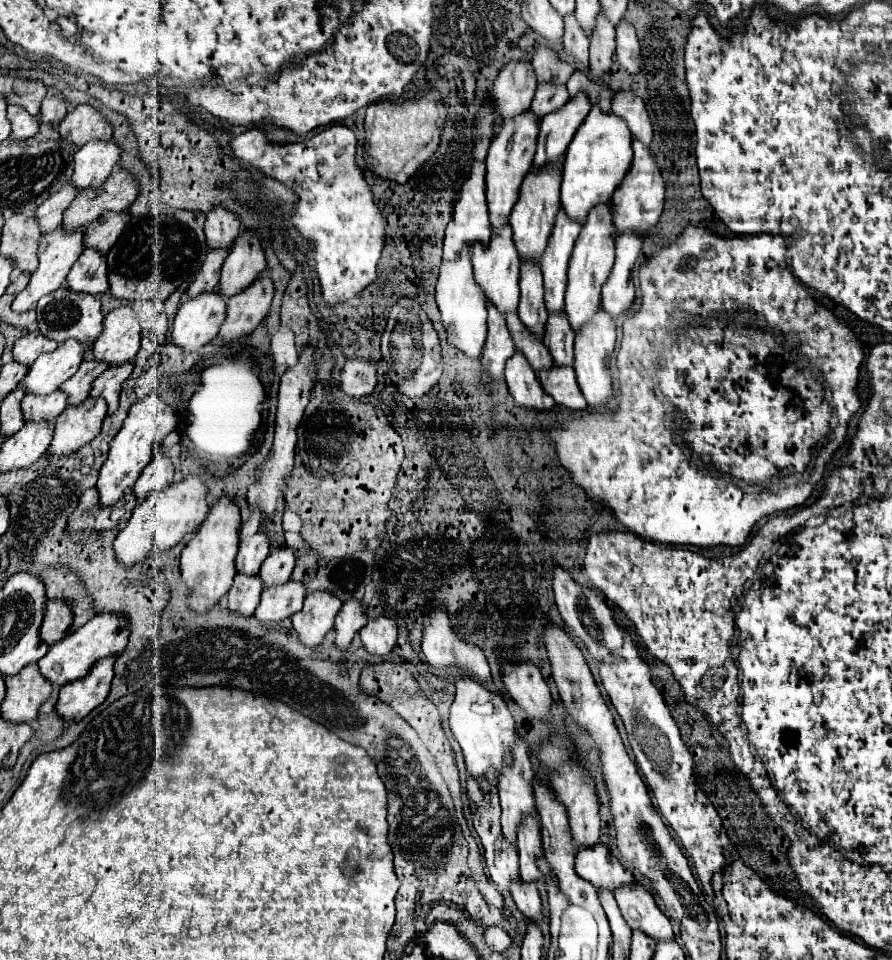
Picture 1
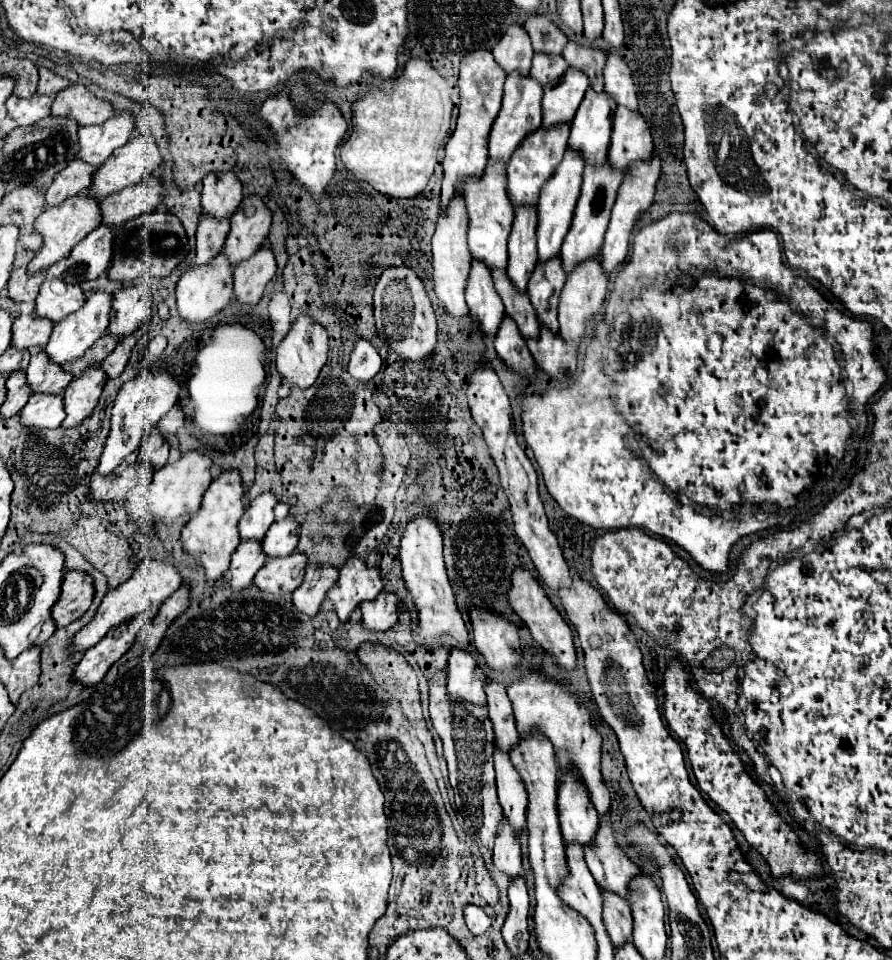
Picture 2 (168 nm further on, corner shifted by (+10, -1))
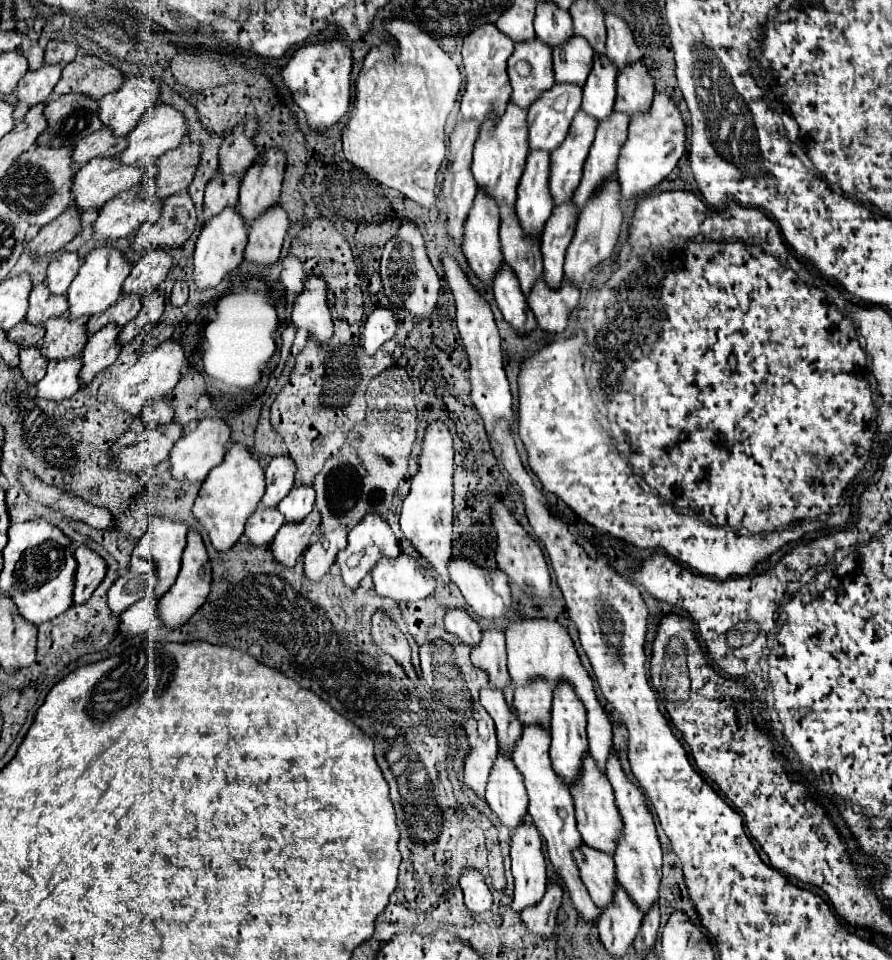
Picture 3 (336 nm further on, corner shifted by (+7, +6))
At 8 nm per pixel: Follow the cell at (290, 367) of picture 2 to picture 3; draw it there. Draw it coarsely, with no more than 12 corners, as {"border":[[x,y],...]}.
{"border":[[309,274],[295,298],[295,328],[329,342],[327,282]]}

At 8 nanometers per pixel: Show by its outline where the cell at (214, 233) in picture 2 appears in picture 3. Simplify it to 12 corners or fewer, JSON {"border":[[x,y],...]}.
{"border":[[219,176],[207,184],[205,216],[211,218],[223,208],[235,208],[239,178]]}

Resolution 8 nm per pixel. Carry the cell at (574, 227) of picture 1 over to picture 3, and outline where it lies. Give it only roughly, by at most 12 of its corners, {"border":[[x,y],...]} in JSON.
{"border":[[579,110],[551,154],[555,204],[571,200],[593,144],[595,118]]}

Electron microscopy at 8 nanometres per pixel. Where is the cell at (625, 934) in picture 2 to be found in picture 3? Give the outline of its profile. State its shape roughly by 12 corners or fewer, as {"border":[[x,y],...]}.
{"border":[[583,844],[575,864],[591,900],[607,906],[615,892],[615,862]]}

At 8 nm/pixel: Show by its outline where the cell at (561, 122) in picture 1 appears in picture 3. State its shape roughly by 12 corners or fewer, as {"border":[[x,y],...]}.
{"border":[[571,36],[553,50],[557,82],[583,86],[593,50]]}

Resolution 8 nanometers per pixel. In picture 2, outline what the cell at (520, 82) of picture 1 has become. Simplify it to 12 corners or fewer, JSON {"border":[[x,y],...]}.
{"border":[[512,25],[492,49],[506,75],[526,75],[534,57],[522,25]]}

